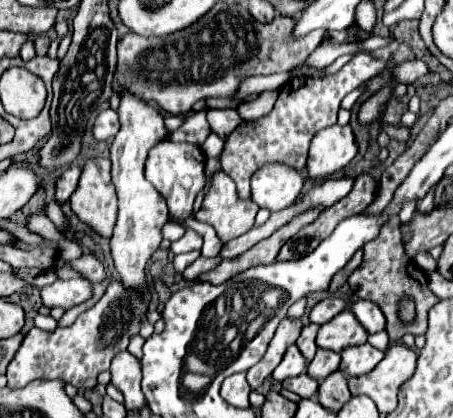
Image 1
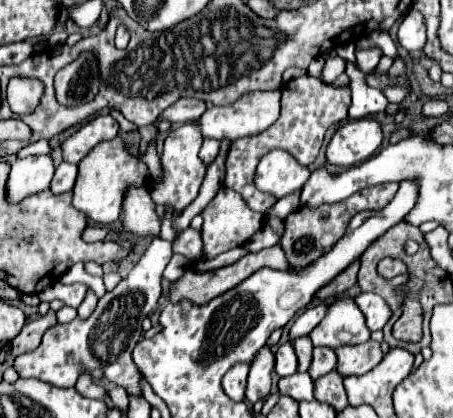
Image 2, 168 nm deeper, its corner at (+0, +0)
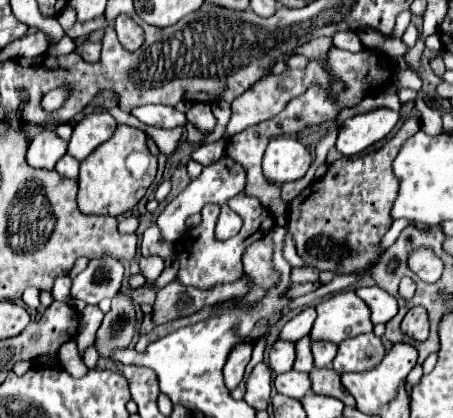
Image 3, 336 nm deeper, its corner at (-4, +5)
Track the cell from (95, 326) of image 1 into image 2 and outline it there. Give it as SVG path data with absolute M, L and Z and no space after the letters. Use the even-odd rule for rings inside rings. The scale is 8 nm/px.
M154 236L138 264L112 292L104 294L104 298L98 302L94 314L88 320L74 318L68 324L56 324L44 334L42 344L36 350L16 358L14 368L20 374L20 378L38 378L60 388L70 388L76 384L82 370L90 372L94 368L102 368L104 376L116 386L122 386L128 396L142 396L142 376L138 368L132 364L132 350L144 332L142 320L158 304L162 292L162 272L170 256L172 242Z

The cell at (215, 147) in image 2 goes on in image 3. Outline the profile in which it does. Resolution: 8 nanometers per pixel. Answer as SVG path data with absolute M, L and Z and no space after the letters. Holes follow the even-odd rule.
M218 139L214 143L204 143L192 151L192 159L202 165L210 165L210 163L216 163L224 155L224 149L226 149L224 139Z

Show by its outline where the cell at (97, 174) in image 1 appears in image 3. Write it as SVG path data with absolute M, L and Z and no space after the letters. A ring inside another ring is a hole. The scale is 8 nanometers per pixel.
M118 125L114 139L102 143L92 155L80 163L80 191L78 207L86 215L112 215L118 217L130 211L148 191L156 177L156 157L146 145L146 135L140 129Z

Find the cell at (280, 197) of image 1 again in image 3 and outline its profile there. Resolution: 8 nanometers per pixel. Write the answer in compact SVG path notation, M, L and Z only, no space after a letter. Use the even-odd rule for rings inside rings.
M276 137L268 143L262 169L272 183L296 181L306 175L312 157L308 149L292 137Z

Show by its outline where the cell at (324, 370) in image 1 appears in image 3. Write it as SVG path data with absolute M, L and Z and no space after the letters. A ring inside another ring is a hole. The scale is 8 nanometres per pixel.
M312 341L312 355L314 355L314 365L316 367L330 367L332 359L336 357L336 343L330 341Z

